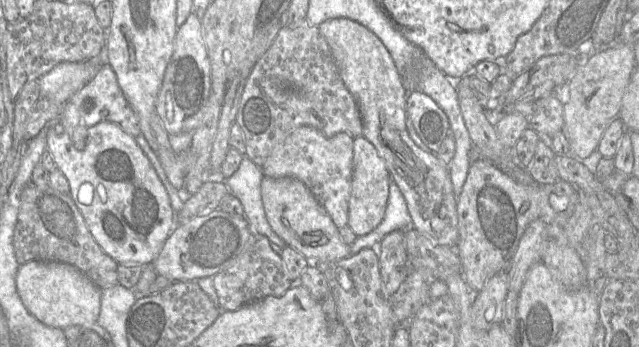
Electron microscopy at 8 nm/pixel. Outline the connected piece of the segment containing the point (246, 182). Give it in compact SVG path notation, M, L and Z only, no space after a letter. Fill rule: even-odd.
M244 155L238 170L225 179L225 184L242 203L251 231L266 236L283 249L285 241L273 231L265 214L261 196L263 176L262 169Z

